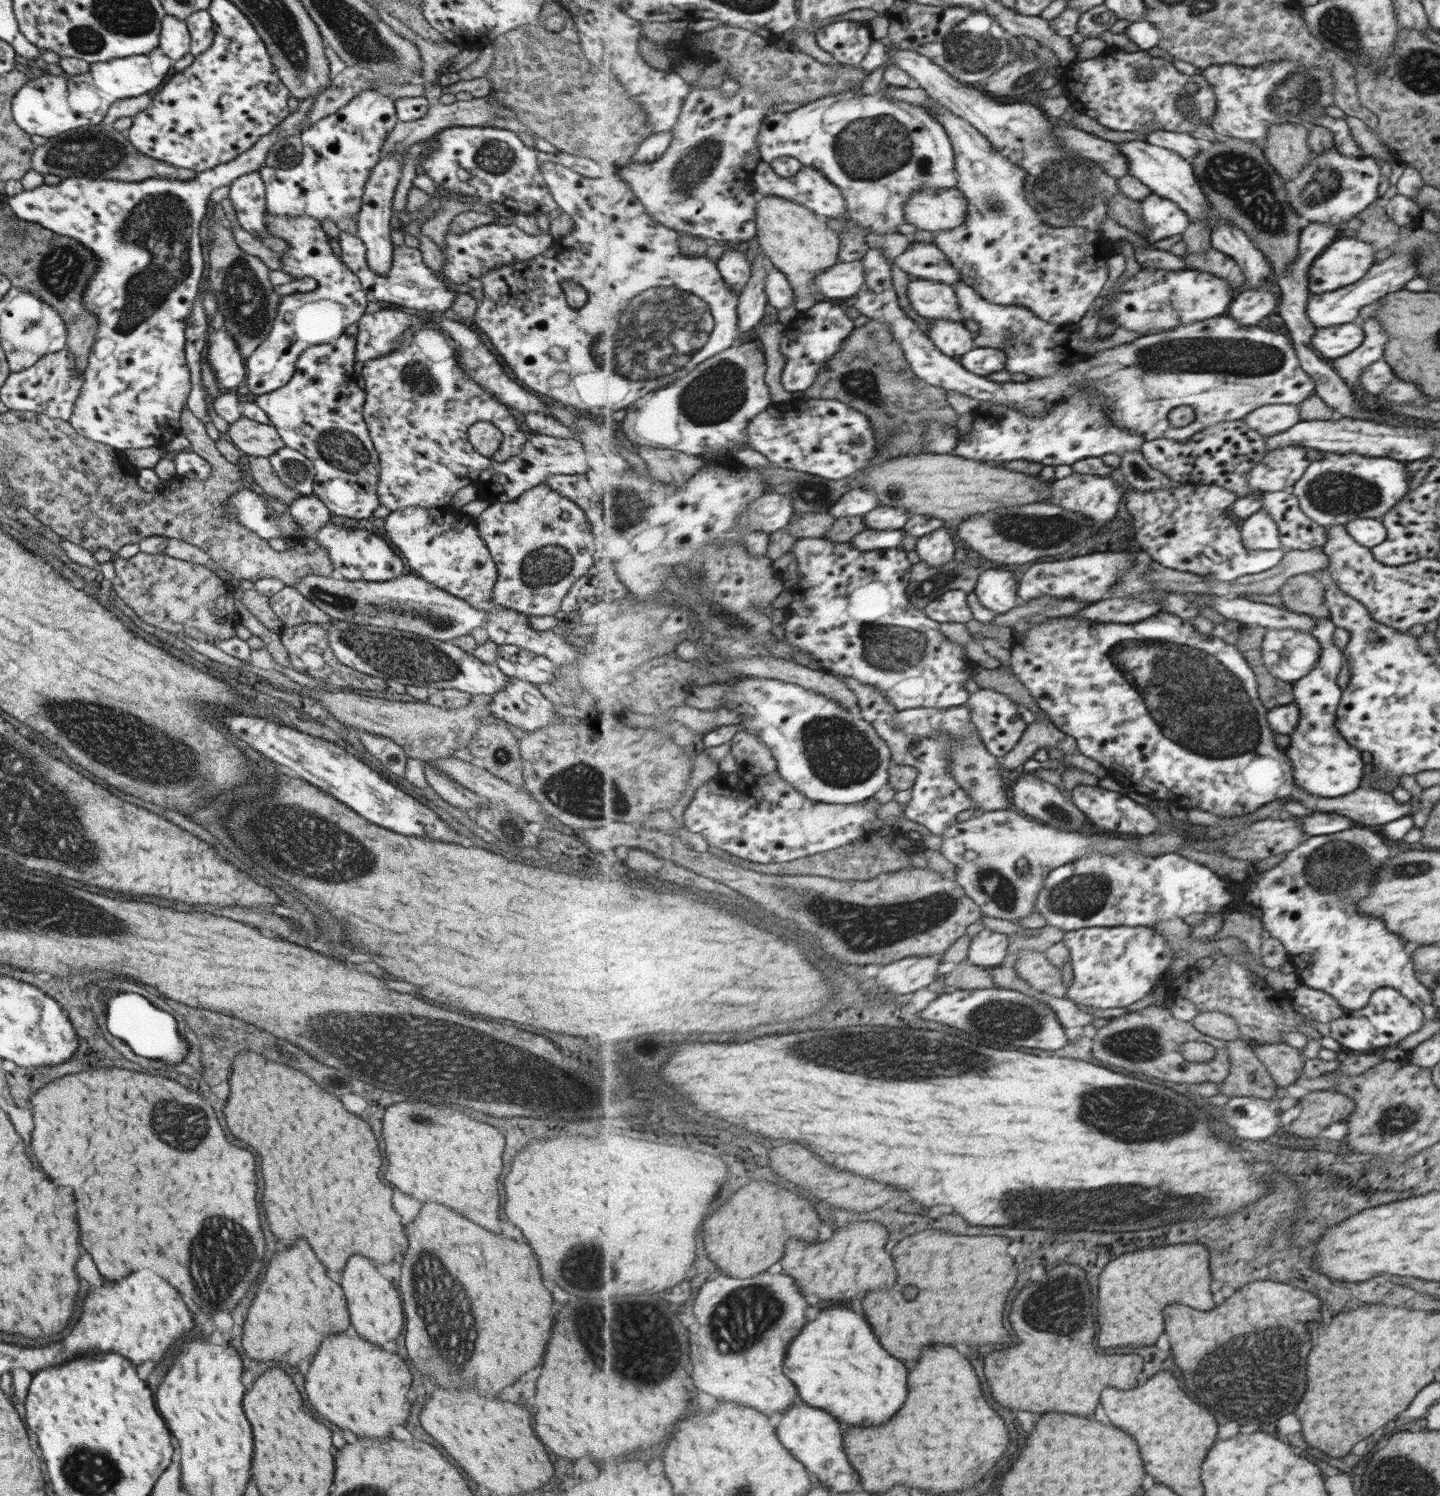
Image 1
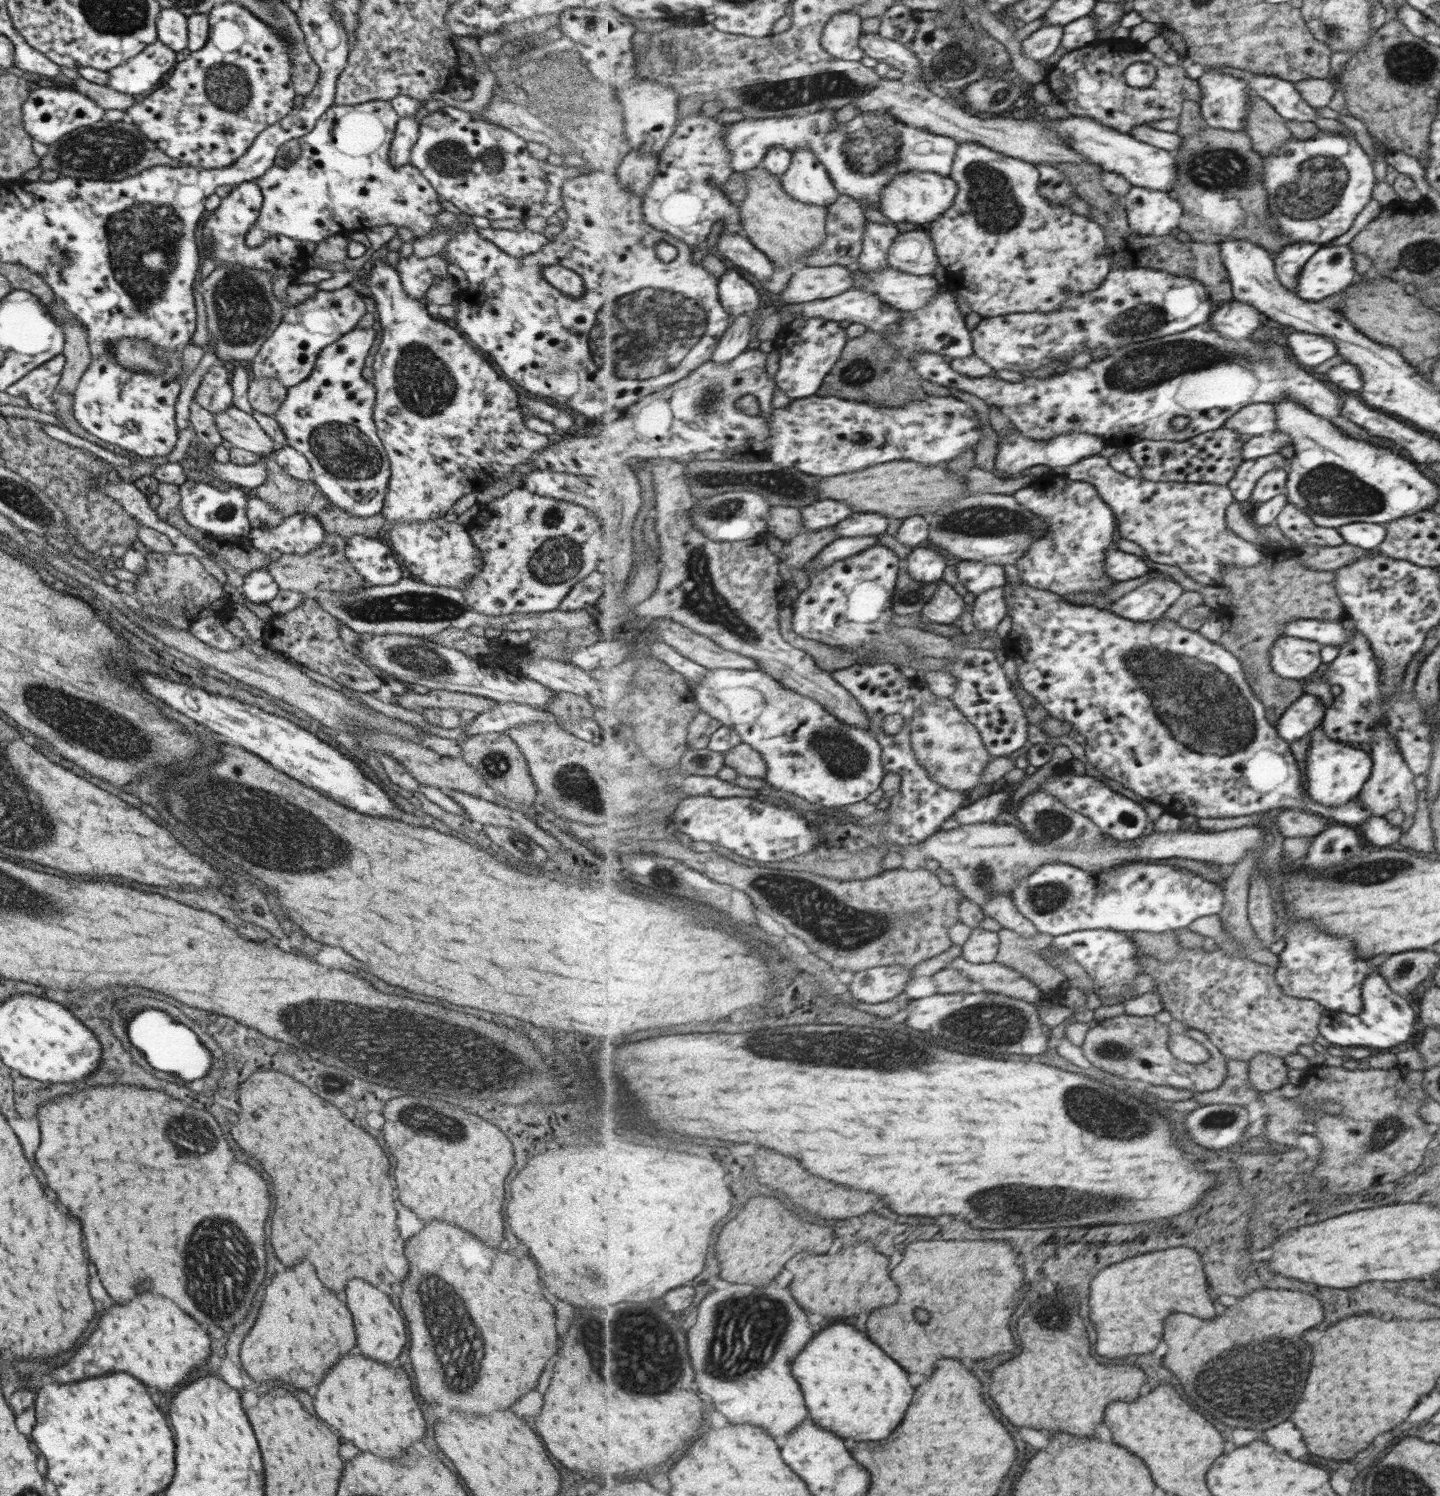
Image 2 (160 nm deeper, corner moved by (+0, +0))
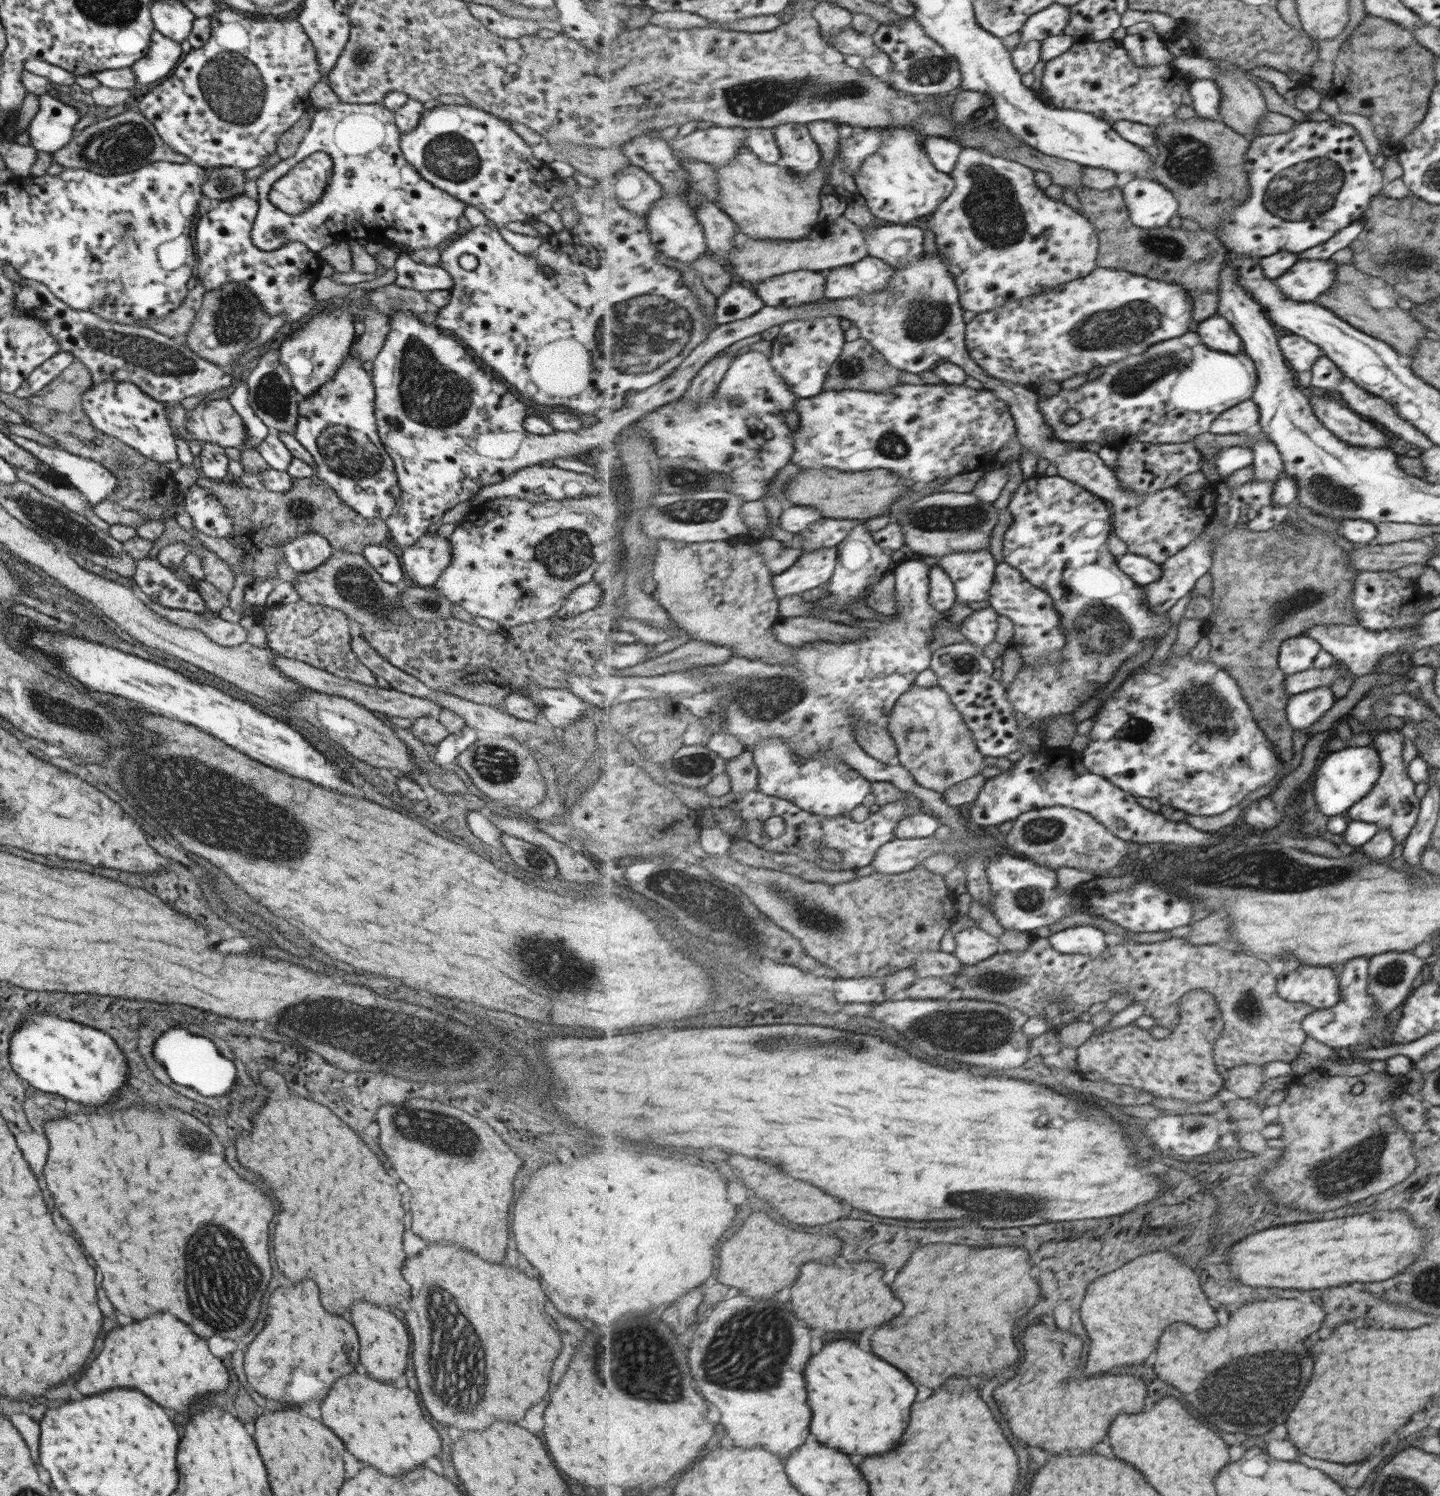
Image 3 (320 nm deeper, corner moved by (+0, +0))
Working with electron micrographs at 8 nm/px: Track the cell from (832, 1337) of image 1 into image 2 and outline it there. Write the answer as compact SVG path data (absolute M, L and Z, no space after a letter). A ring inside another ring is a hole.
M833 1324L827 1330L823 1330L817 1336L817 1340L811 1342L811 1346L803 1350L803 1354L799 1354L799 1362L795 1362L795 1378L803 1382L803 1394L811 1410L809 1417L825 1430L831 1430L841 1438L853 1438L859 1442L889 1438L903 1422L915 1396L909 1372L903 1370L877 1344L867 1340L857 1328L849 1324Z

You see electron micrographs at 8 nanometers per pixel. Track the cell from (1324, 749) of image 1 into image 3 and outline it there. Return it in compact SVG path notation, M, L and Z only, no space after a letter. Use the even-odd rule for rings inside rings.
M1349 747L1339 751L1322 752L1325 758L1319 758L1321 762L1319 770L1313 772L1315 780L1313 784L1313 798L1319 806L1318 810L1325 816L1344 815L1351 805L1357 804L1367 796L1382 774L1382 762L1378 752L1373 747Z

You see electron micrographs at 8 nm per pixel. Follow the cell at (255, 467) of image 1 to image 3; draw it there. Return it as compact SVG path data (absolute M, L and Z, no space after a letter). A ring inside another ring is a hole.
M202 475L194 483L219 500L231 518L231 532L226 538L244 552L242 571L250 574L254 581L262 578L278 580L277 563L283 560L280 546L285 546L292 538L304 532L322 536L332 549L355 554L361 553L364 546L386 543L388 526L384 519L360 517L314 475L304 479L292 478L292 488L285 493L251 490L238 482L233 485L233 482L228 483L228 479L220 481Z

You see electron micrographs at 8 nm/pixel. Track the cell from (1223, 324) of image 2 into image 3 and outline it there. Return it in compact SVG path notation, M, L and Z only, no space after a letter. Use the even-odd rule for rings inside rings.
M1219 314L1198 323L1194 329L1197 334L1201 335L1203 344L1212 350L1233 355L1244 351L1242 338L1237 334L1232 324Z

